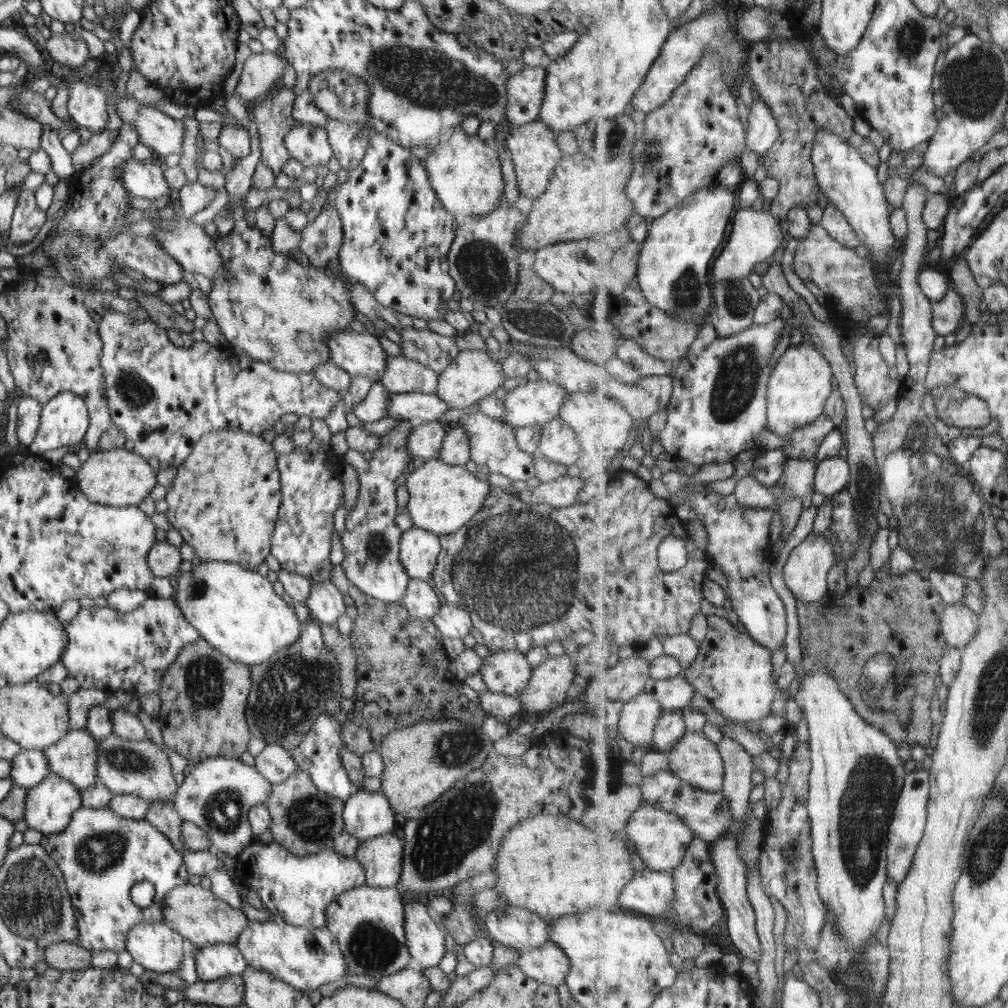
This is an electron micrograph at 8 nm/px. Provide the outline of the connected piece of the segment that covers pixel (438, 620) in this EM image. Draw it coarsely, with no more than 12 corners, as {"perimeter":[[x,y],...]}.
{"perimeter":[[442,605],[431,620],[443,637],[463,639],[469,612]]}

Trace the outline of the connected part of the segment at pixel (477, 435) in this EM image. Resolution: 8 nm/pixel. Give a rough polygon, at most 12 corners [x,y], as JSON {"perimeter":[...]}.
{"perimeter":[[479,410],[456,426],[470,460],[510,481],[536,477],[515,431]]}

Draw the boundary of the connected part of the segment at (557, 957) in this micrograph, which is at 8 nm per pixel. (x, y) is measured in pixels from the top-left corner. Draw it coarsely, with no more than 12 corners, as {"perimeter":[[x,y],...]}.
{"perimeter":[[550,941],[521,952],[516,965],[530,978],[563,984],[571,967]]}

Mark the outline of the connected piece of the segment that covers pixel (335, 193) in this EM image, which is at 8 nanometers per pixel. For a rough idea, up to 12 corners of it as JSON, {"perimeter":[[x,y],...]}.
{"perimeter":[[367,130],[327,200],[341,270],[442,320],[460,224],[422,160]]}

